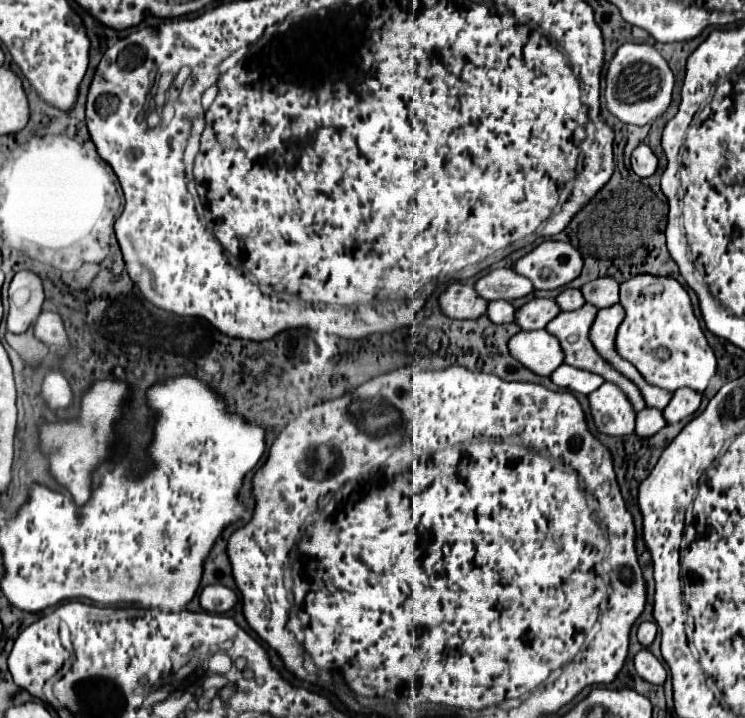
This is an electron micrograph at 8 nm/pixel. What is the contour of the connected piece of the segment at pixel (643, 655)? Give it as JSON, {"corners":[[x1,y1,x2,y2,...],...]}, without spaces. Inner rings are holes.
{"corners":[[641,649,635,655,635,669,637,669,639,677,643,677,645,681,649,681,653,685,663,685,667,679,667,671,665,671,663,663,649,649]]}

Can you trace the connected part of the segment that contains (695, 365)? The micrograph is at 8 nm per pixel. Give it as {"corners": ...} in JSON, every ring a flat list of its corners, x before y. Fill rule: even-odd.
{"corners":[[631,277,629,281,621,283,621,301,619,303,627,311,627,317,617,333,619,355,625,357,629,363,633,363,639,369,639,373,645,377,645,381,651,385,657,385,667,391,677,391,679,387,691,387,695,391,705,391,711,377,715,375,717,359,701,331,697,317,693,315,691,299,689,299,687,291,683,289,683,285,677,279,669,279,669,277],[657,283,663,285,661,293,643,295,643,289,647,289,649,285,657,285]]}

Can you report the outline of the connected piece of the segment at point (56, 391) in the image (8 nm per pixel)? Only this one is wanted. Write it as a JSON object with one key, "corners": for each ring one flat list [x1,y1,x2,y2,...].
{"corners":[[47,371,41,387,41,397,49,409,61,409,71,405,73,393,71,393,69,381,61,371]]}

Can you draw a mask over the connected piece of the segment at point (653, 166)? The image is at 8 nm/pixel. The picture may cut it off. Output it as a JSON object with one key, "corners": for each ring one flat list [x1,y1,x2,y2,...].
{"corners":[[641,143,631,155,631,167,639,177,651,177,657,171,657,157,649,145]]}

